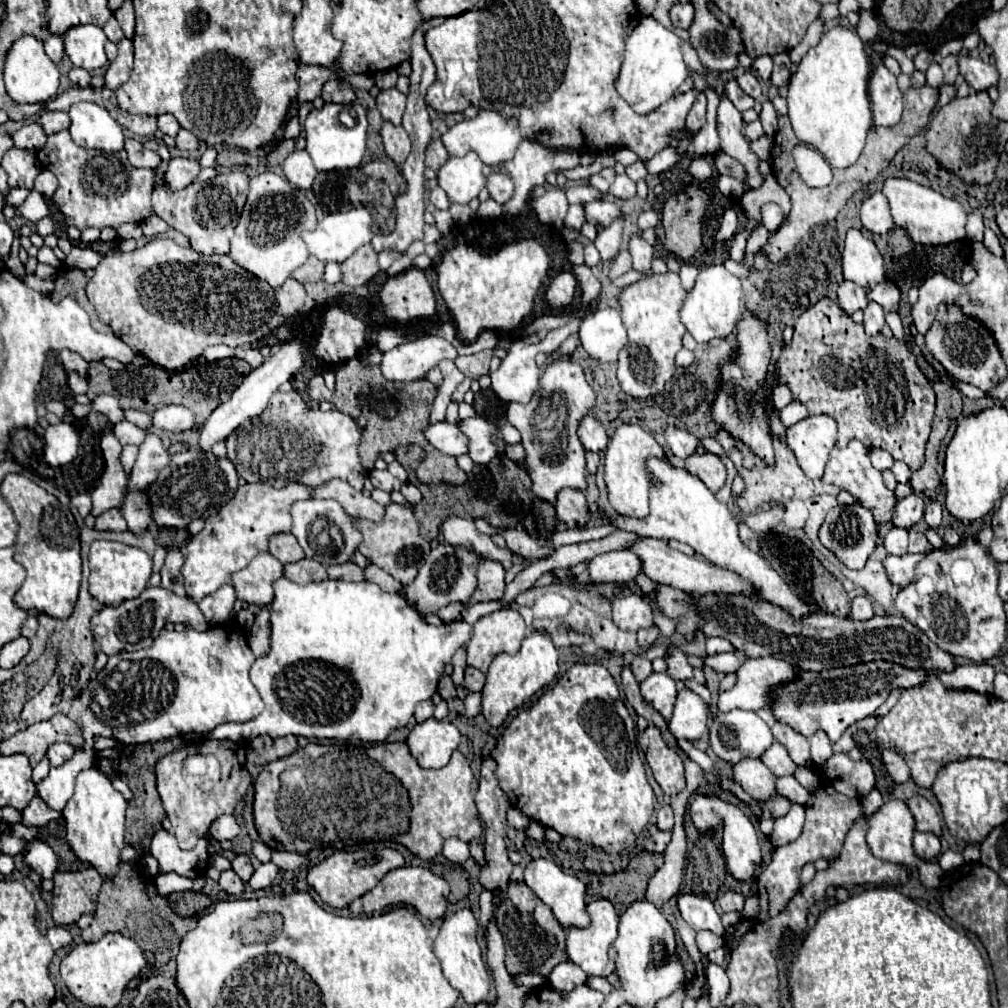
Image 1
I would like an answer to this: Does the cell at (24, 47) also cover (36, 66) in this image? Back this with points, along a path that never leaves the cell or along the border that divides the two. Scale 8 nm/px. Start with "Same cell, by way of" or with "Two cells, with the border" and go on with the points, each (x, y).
Same cell, by way of (30, 57)

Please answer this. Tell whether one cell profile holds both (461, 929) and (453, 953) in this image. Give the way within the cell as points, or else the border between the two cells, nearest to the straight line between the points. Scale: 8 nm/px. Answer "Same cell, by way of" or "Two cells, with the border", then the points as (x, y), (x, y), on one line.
Same cell, by way of (452, 946)

